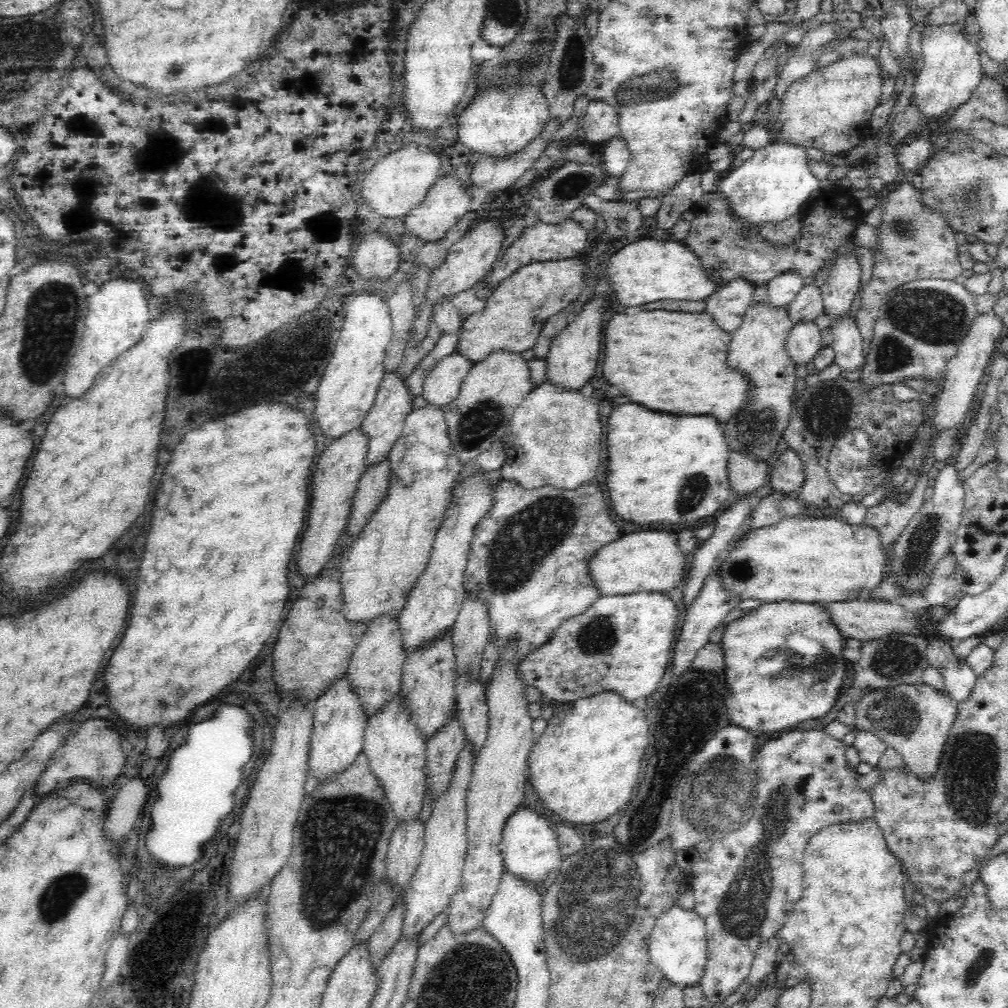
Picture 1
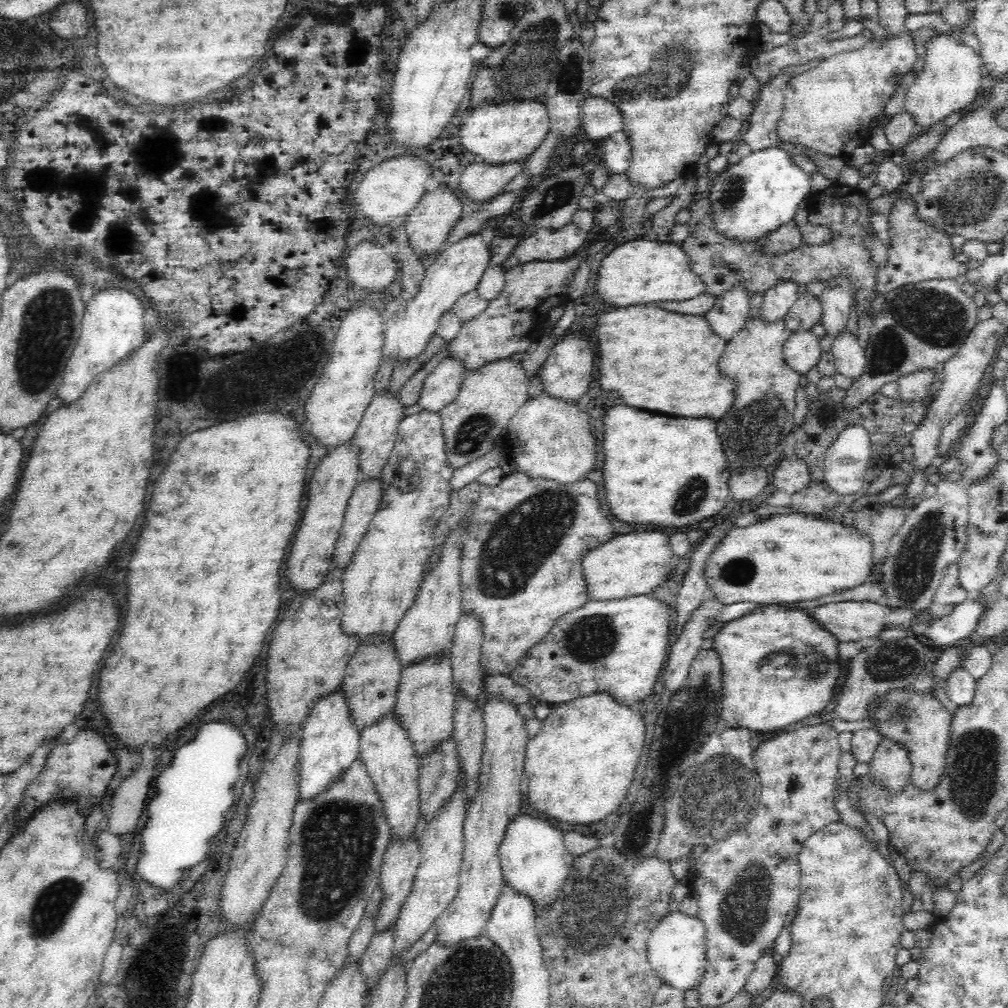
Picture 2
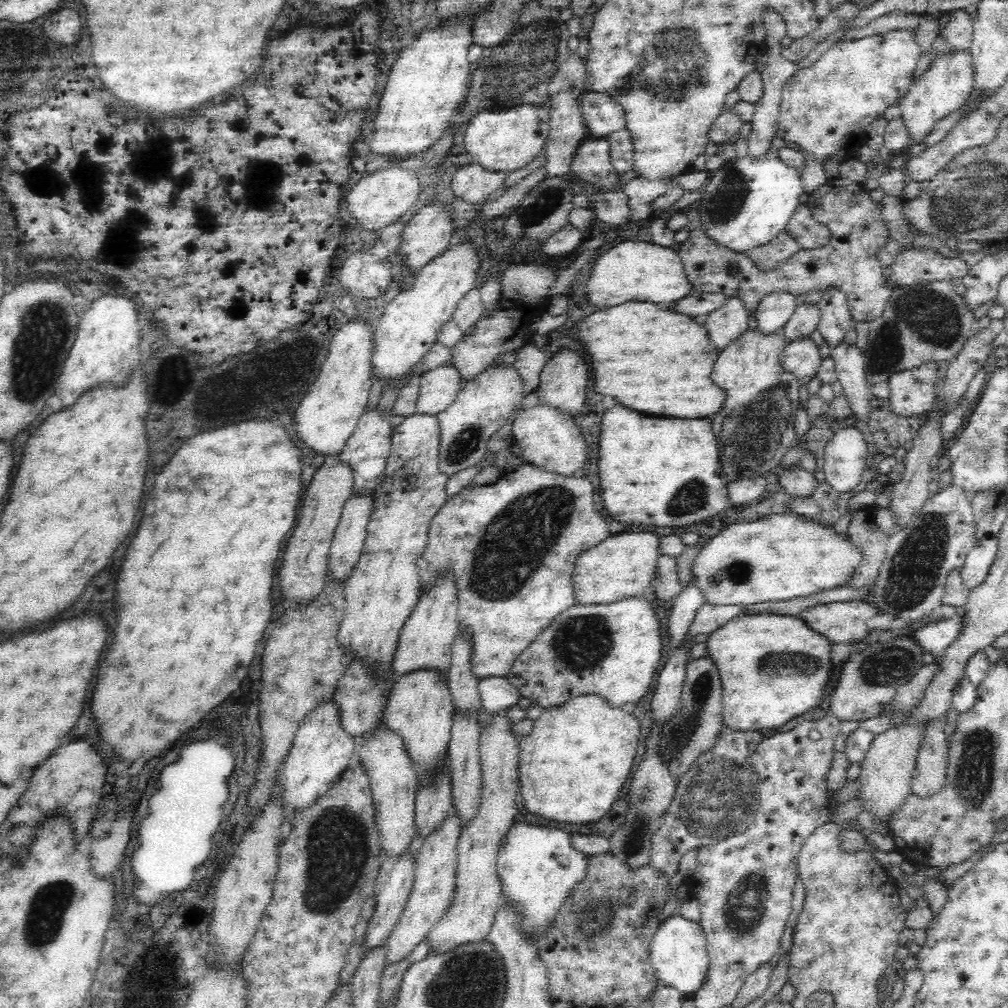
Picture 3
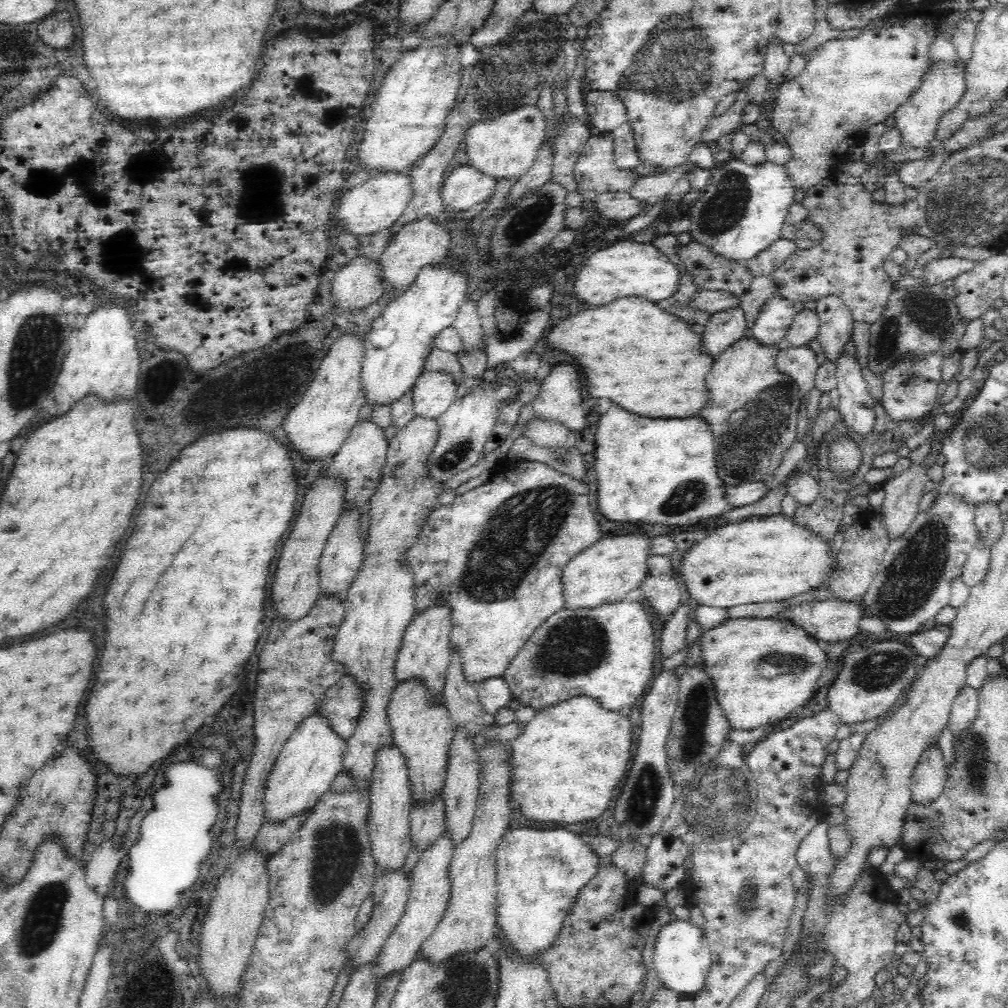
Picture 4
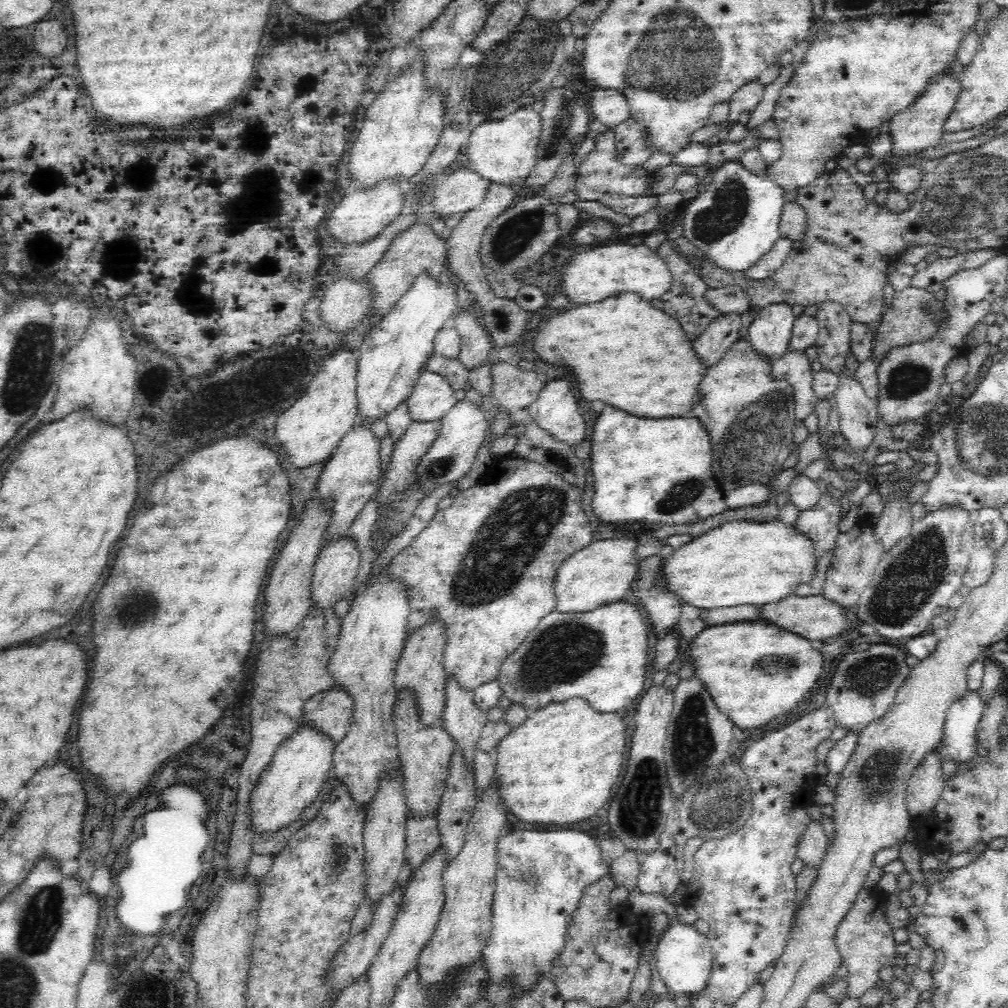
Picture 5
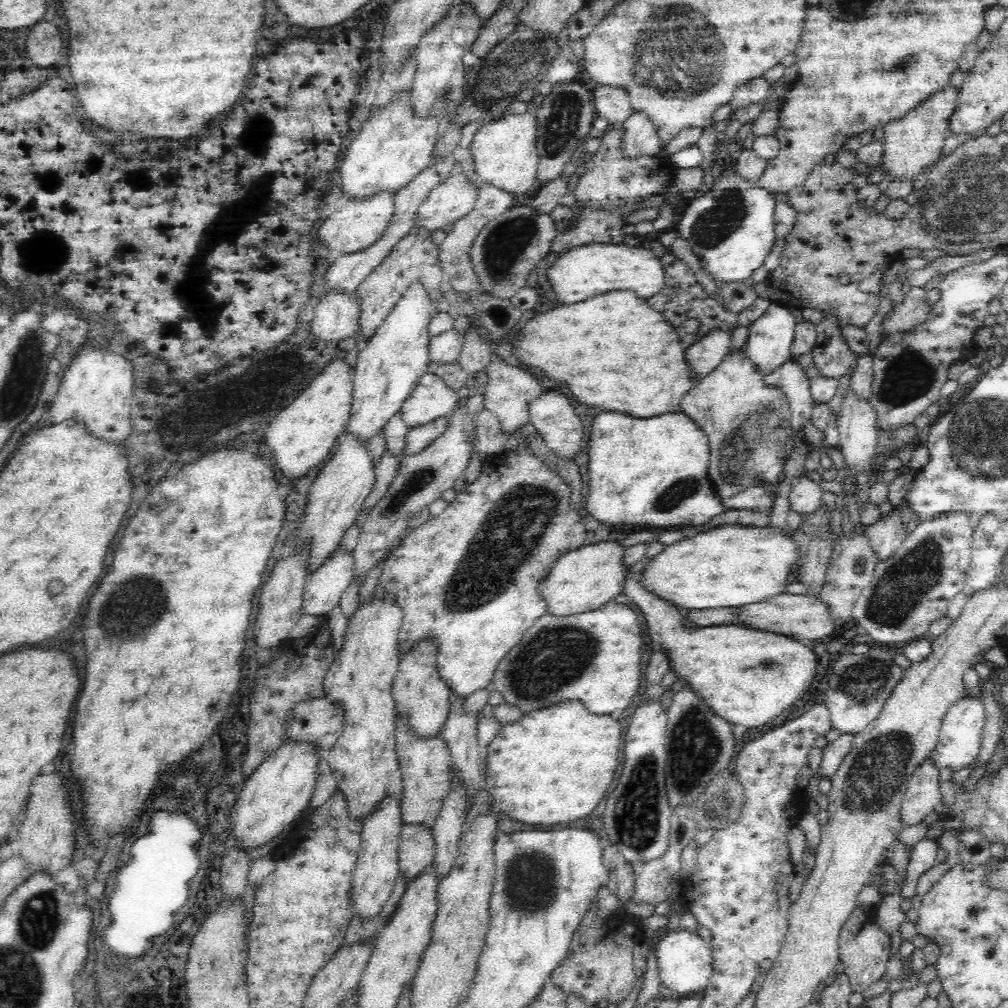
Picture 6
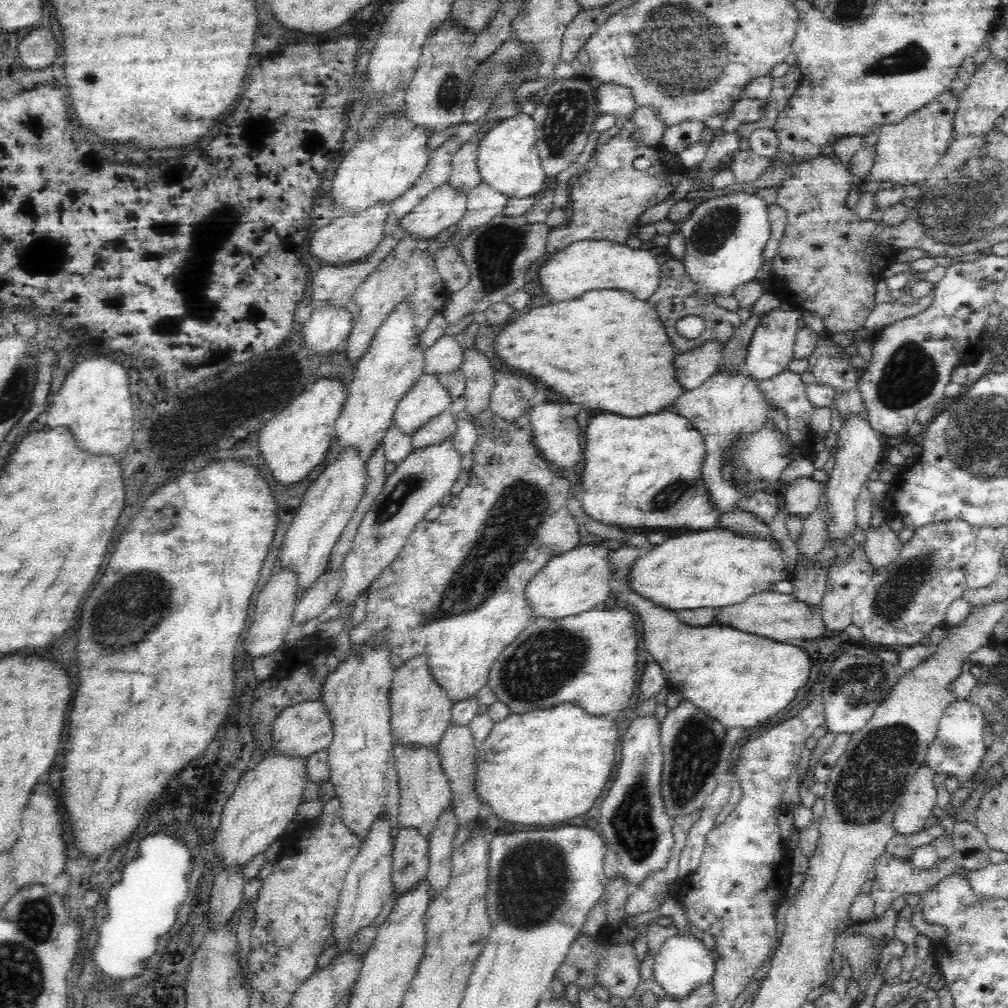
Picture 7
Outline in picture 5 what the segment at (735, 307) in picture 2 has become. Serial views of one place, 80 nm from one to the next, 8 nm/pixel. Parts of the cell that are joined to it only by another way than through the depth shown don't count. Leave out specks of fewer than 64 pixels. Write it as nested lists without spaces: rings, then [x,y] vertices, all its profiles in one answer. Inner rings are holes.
[[[723,314],[722,318],[716,318],[708,324],[708,328],[692,342],[692,350],[698,356],[698,360],[712,368],[716,366],[726,351],[737,340],[740,340],[739,332],[742,328],[740,314]]]

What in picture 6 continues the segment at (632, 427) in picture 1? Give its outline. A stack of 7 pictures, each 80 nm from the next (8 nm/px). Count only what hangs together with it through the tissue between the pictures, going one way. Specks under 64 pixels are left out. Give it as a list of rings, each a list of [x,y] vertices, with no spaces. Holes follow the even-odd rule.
[[[602,412],[590,428],[586,510],[608,524],[700,529],[726,510],[708,484],[709,450],[706,435],[680,412],[652,418]]]

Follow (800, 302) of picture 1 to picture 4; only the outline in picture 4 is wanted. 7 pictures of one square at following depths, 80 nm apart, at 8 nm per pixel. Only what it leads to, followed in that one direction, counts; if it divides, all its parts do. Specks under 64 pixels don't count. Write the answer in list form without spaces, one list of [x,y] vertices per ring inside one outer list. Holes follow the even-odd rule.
[[[798,306],[796,316],[786,332],[786,338],[778,346],[784,349],[808,346],[808,342],[816,338],[820,325],[821,322],[815,310]]]

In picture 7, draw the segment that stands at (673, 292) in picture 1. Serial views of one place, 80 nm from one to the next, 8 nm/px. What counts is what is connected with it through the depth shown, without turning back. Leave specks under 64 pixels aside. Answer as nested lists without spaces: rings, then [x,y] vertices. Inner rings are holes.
[[[606,239],[581,240],[555,252],[538,270],[540,288],[556,300],[570,300],[586,290],[626,290],[640,300],[652,296],[659,283],[660,265],[656,256],[644,249],[634,249]]]

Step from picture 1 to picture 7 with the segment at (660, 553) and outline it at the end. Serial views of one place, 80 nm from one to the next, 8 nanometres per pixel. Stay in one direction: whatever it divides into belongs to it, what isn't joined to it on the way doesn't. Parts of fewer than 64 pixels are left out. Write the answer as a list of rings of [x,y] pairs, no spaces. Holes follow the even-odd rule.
[[[582,545],[575,549],[550,558],[546,564],[537,570],[526,583],[523,591],[525,605],[533,619],[548,618],[558,620],[575,614],[582,614],[599,606],[610,596],[610,585],[612,570],[609,570],[606,555],[609,548],[603,545]]]

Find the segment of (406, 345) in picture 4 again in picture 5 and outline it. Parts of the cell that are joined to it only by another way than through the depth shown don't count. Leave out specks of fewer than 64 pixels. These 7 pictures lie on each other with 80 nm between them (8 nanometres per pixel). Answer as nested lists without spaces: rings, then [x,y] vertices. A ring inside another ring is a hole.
[[[420,274],[414,279],[410,288],[394,303],[392,310],[378,324],[372,325],[365,334],[356,356],[356,400],[360,424],[354,425],[354,428],[361,426],[370,429],[374,422],[385,418],[390,412],[394,412],[400,405],[405,404],[408,397],[414,392],[416,381],[423,372],[427,371],[427,362],[433,354],[435,334],[451,323],[455,310],[456,289],[454,289],[454,284],[450,281],[444,287],[442,282],[434,281],[427,274]]]

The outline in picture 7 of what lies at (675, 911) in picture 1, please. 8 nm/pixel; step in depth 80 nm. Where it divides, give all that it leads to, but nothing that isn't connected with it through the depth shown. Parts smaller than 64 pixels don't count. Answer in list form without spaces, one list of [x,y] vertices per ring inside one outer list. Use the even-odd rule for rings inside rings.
[[[680,933],[668,938],[660,948],[660,952],[656,954],[653,977],[662,986],[666,998],[669,997],[680,1002],[684,1001],[692,991],[705,985],[714,977],[715,966],[716,962],[703,942],[693,936],[683,936]]]

